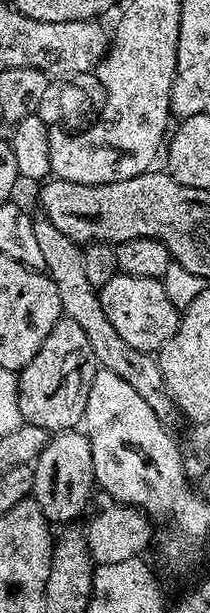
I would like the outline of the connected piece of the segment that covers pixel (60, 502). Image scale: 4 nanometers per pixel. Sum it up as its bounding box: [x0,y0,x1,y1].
[33,430,93,525]

